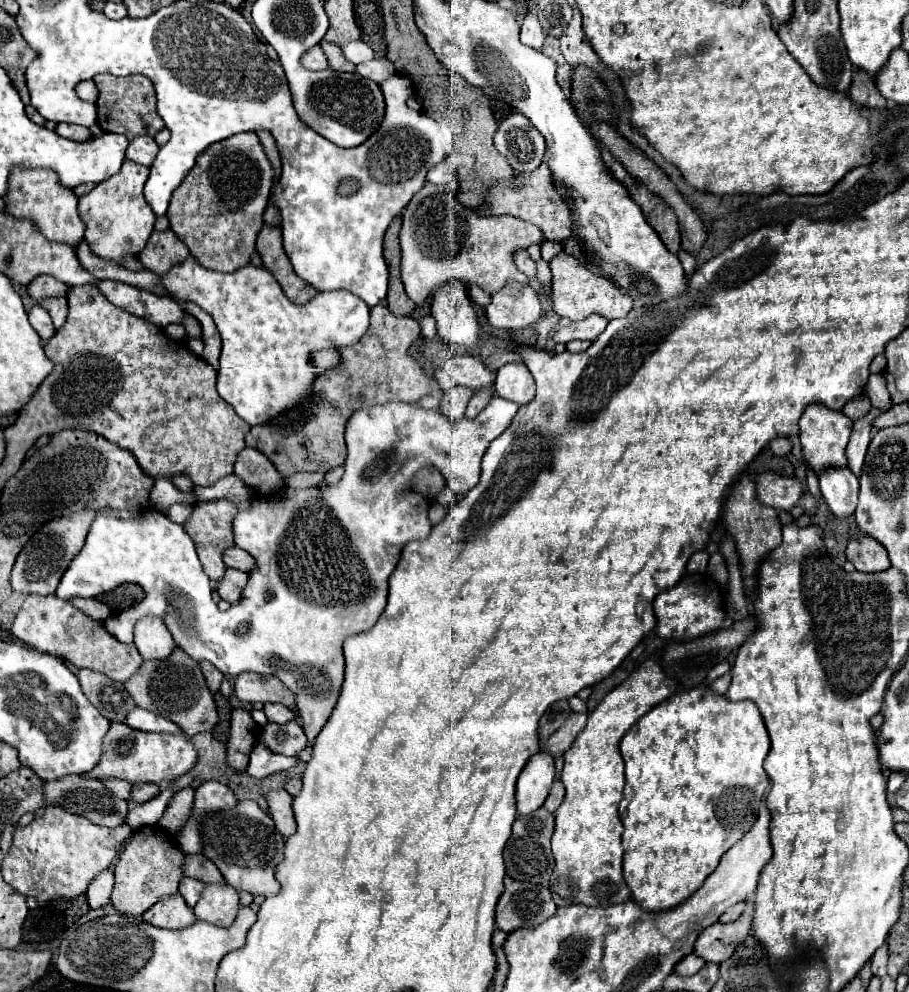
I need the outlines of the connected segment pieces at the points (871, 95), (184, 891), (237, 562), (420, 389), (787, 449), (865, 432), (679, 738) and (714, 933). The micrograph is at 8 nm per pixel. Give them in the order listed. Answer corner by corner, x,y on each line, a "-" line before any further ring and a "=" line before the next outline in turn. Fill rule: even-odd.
858,70
854,74
854,80
852,80
852,88
850,88
850,98
856,106
862,106
862,108
872,108
872,110
884,110
888,104
886,100
878,94
878,88
876,84
872,82
872,78
864,72
864,70
=
182,878
180,880
180,894
184,896
184,900
186,900
186,904
190,908
198,902
198,898
200,898
200,894
202,894
204,888
206,888
206,884
200,882
200,880
196,880
196,878
=
232,546
232,548
228,548
224,552
224,564
228,568
236,568
236,570
242,570
242,572
250,572
254,568
254,558
246,550
242,550
238,546
=
384,304
370,308
370,328
354,346
340,348
342,362
336,370
316,378
316,398
292,412
284,412
264,426
250,428
246,446
260,450
270,458
282,478
296,472
328,472
346,460
344,426
352,412
364,406
384,404
388,400
416,402
422,396
440,390
422,368
408,356
410,344
420,336
420,324
414,318
396,318
=
776,438
770,442
770,450
776,456
788,456
792,452
792,442
788,438
=
872,408
864,418
856,420
854,426
852,426
852,436
850,436
850,442
848,442
848,448
846,448
846,456
848,456
848,468
860,476
860,468
864,464
864,456
866,456
866,450
868,450
868,444
870,444
870,432
872,432
872,422
874,418
880,414
882,410
878,408
=
692,688
654,706
632,726
620,742
626,762
626,788
620,802
624,824
624,880
640,908
672,910
688,900
714,872
720,856
734,846
756,820
760,800
770,782
762,768
770,738
758,706
750,700
730,702
710,688
=
748,900
746,912
736,922
732,922
732,924
718,922
718,924
712,924
706,930
702,930
696,940
694,952
700,958
704,958
706,962
714,962
714,964
724,962
728,956
734,954
736,946
740,942
744,942
744,938
748,938
752,914
754,914
754,904
752,904
752,900

